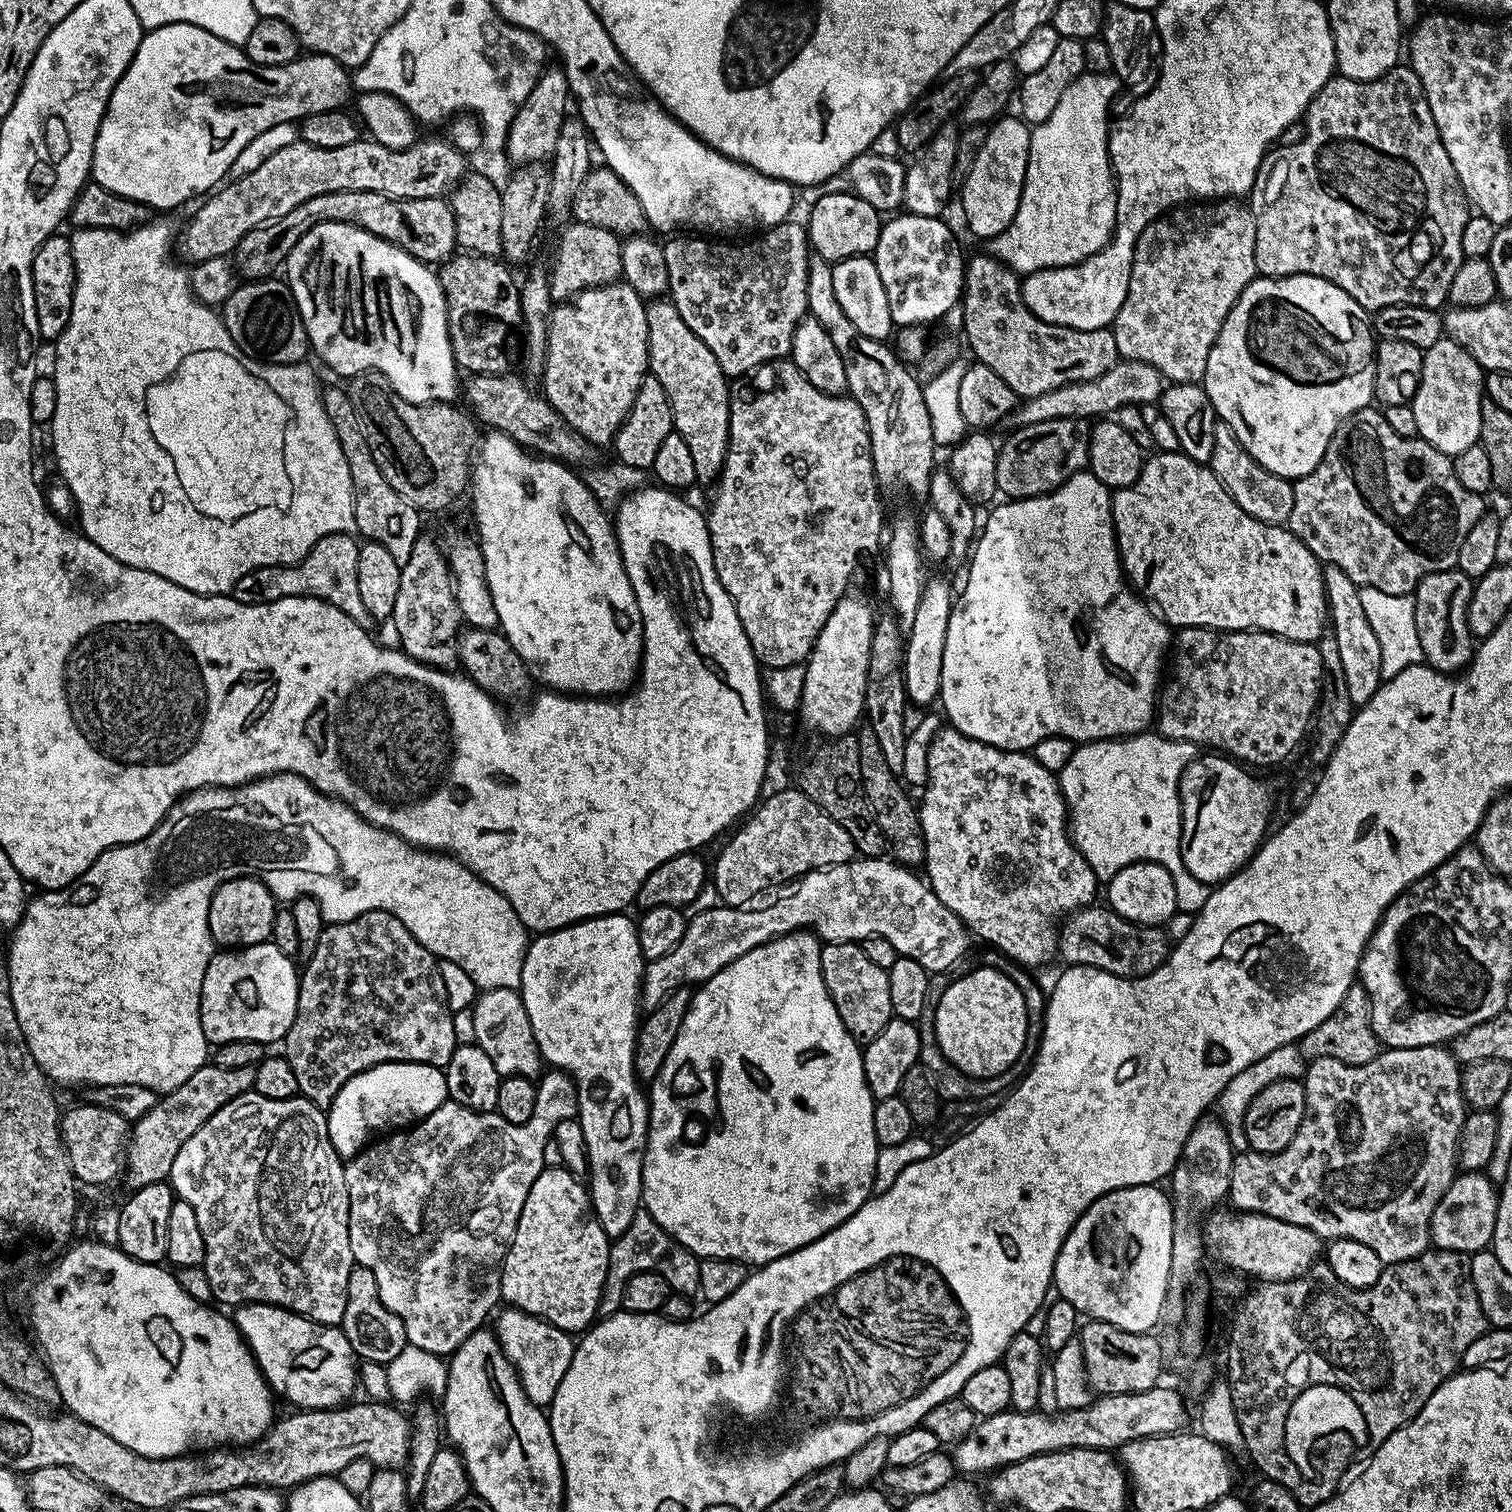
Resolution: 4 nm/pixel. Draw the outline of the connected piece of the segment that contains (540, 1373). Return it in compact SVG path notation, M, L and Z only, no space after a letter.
M508 1306L503 1310L504 1313L501 1311L495 1317L497 1320L494 1325L502 1350L515 1368L516 1377L520 1380L520 1385L524 1387L530 1402L541 1406L551 1405L554 1394L558 1394L558 1386L562 1383L566 1370L570 1370L574 1347L573 1337L563 1332L558 1326L537 1316L526 1314L517 1308Z

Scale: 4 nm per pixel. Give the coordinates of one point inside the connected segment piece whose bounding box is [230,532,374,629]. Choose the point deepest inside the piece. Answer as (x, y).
(329, 571)

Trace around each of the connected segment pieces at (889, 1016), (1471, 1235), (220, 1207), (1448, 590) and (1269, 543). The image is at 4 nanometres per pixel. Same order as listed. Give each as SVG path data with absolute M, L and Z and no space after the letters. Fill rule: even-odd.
M854 940L825 943L820 965L826 990L838 1010L838 1018L842 1018L842 1026L846 1026L857 1044L867 1046L894 1019L890 1006L888 970L877 966L867 956L866 950L862 950L860 943Z
M1461 1171L1452 1180L1446 1194L1442 1194L1438 1206L1434 1206L1434 1214L1430 1218L1431 1243L1442 1250L1458 1250L1469 1254L1485 1251L1494 1238L1499 1205L1497 1185L1492 1183L1487 1174L1483 1171Z
M255 1090L242 1094L226 1106L222 1106L194 1134L194 1138L186 1141L186 1146L178 1150L178 1158L174 1158L170 1183L172 1191L179 1199L190 1202L194 1215L198 1218L198 1226L202 1230L202 1242L206 1242L206 1254L202 1265L206 1278L210 1278L210 1290L213 1297L224 1304L239 1306L242 1304L273 1304L305 1316L315 1324L340 1326L346 1314L346 1282L350 1278L350 1270L354 1266L350 1250L350 1230L348 1229L348 1191L344 1177L345 1161L334 1150L328 1133L328 1118L325 1109L314 1106L303 1096L297 1094L289 1100L262 1098Z
M1457 567L1426 574L1414 593L1414 626L1422 645L1424 663L1429 668L1459 674L1472 662L1474 637L1468 629L1468 607L1472 597L1473 577L1462 574ZM1473 643L1473 644L1472 644Z
M1157 451L1156 456L1149 455L1144 461L1144 469L1140 477L1130 486L1117 488L1112 492L1112 525L1116 531L1116 551L1120 553L1120 566L1125 577L1133 588L1154 605L1155 611L1173 629L1211 628L1226 632L1243 632L1255 630L1258 632L1273 632L1276 636L1285 636L1288 640L1297 640L1303 644L1316 642L1326 631L1326 621L1329 619L1328 597L1324 594L1324 573L1322 565L1316 556L1287 527L1278 524L1267 524L1242 510L1234 498L1218 482L1211 467L1194 462L1183 452Z

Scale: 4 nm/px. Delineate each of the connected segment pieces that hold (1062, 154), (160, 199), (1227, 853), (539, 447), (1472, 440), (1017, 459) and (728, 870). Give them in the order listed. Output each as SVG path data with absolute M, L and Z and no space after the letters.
M1085 71L1072 83L1070 90L1062 94L1054 114L1032 128L1030 158L1018 214L1014 214L1005 232L993 236L986 244L987 251L1013 272L1027 274L1043 268L1067 268L1101 252L1111 240L1116 228L1116 177L1108 160L1108 107L1120 87L1120 77L1112 72Z
M186 22L153 28L141 35L140 45L130 62L130 66L124 71L122 78L110 94L108 108L98 126L98 134L94 138L94 154L92 155L90 173L91 183L102 186L114 194L122 194L122 198L130 198L134 202L147 204L149 209L152 210L156 210L156 208L176 208L179 204L194 199L196 192L211 193L225 179L223 176L227 172L229 174L233 171L233 164L238 158L238 154L241 154L242 150L245 150L246 146L250 145L250 142L253 142L254 138L257 138L263 131L270 130L272 126L278 126L279 123L299 122L306 116L322 114L326 110L343 109L347 105L344 103L351 98L352 92L354 93L354 80L349 69L329 56L306 54L282 66L258 66L254 62L250 62L250 58L244 53L243 47L210 34L210 30L202 30L198 26Z
M1197 755L1196 759L1191 760L1191 762L1184 767L1184 771L1180 773L1180 849L1182 850L1182 862L1186 862L1186 870L1190 870L1190 874L1194 874L1194 878L1198 878L1203 884L1209 886L1215 886L1235 876L1236 873L1255 856L1256 849L1259 848L1266 839L1266 833L1269 831L1268 815L1272 812L1272 796L1268 793L1267 786L1264 785L1258 777L1251 776L1251 774L1248 773L1251 771L1249 771L1247 767L1241 766L1235 759L1229 758L1227 755L1212 755L1216 756Z
M476 374L469 380L472 381L465 388L463 385L462 396L468 399L467 407L475 417L482 424L489 424L489 429L512 437L521 448L550 460L567 462L572 466L588 466L593 463L591 460L595 458L597 449L583 440L539 391L527 388L516 374Z
M1436 338L1429 344L1432 345L1423 349L1422 374L1418 382L1418 390L1411 403L1414 410L1414 422L1418 422L1416 436L1430 442L1430 446L1434 446L1442 454L1455 458L1458 454L1462 454L1462 450L1474 446L1479 441L1482 402L1486 399L1484 395L1485 369L1481 368L1478 361L1458 342L1447 338Z
M1058 418L1050 422L1034 422L1034 426L1026 426L1009 431L1008 441L998 448L998 482L997 489L1005 492L1008 498L1026 496L1044 496L1055 488L1061 488L1075 472L1083 472L1088 466L1088 434L1089 429L1081 421Z
M789 786L772 797L761 799L751 815L732 834L728 845L721 850L720 857L716 860L716 868L714 864L714 884L716 880L716 892L720 895L719 903L730 908L751 905L755 901L752 899L767 888L775 890L782 884L797 880L799 876L805 876L807 872L815 872L818 868L833 868L835 864L844 864L857 855L855 844L846 834L846 830L796 786Z

